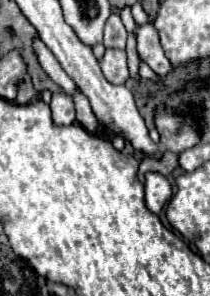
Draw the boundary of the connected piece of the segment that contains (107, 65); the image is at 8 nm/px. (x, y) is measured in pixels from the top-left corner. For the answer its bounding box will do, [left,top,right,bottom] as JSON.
[99,49,129,85]

